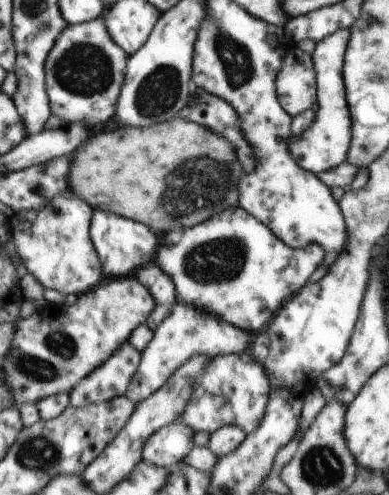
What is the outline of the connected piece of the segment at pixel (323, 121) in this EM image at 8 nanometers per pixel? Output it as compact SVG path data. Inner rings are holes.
M340 29L316 43L312 62L316 71L316 94L319 109L309 129L300 136L289 139L290 152L295 163L315 175L335 169L348 156L352 140L352 119L346 100L343 66L349 29Z

